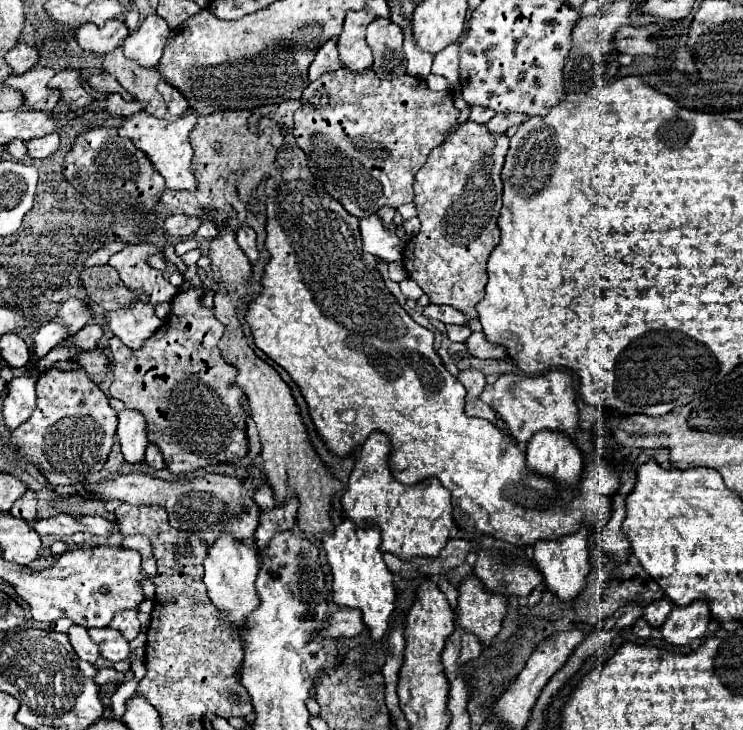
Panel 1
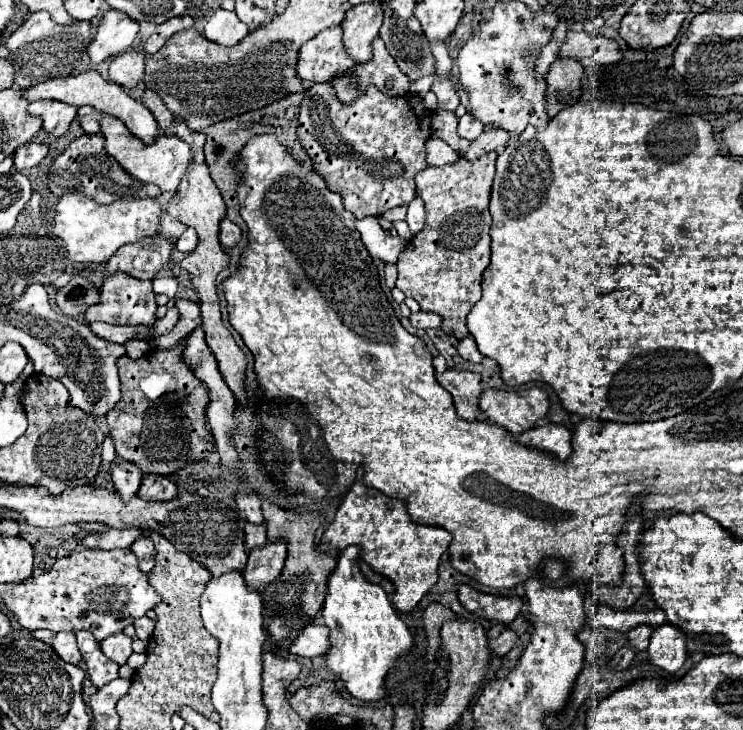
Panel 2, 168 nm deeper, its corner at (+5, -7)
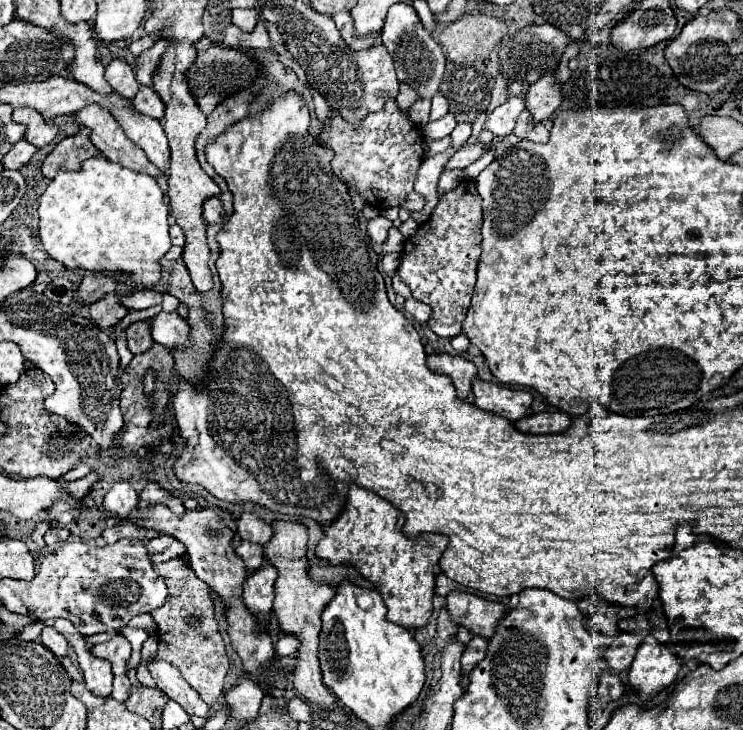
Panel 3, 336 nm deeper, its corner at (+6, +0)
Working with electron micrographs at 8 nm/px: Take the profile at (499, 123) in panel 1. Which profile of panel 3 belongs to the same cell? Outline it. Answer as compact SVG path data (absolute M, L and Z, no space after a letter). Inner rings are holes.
M478 141L476 145L470 145L470 147L460 149L460 151L448 161L446 169L456 169L456 167L464 169L464 167L468 167L470 163L474 163L474 161L484 153L484 149L486 149L486 145L484 145L482 141Z

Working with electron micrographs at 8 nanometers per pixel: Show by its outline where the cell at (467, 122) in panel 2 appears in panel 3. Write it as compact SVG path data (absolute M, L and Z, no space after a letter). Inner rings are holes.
M458 123L456 129L450 133L450 137L452 137L452 145L456 147L456 145L464 143L464 141L470 137L470 133L472 133L472 125L470 125L470 123Z

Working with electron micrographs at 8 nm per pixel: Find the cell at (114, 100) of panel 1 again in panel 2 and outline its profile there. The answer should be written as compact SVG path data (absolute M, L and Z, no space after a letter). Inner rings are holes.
M87 106L77 108L77 118L85 134L99 134L99 116L105 116L105 114L95 112L95 108L87 108Z

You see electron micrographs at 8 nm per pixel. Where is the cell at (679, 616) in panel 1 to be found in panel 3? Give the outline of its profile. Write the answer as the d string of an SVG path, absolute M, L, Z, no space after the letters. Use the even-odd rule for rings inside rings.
M646 637L632 661L628 681L630 687L642 699L650 699L654 693L668 687L676 679L678 671L678 655L674 655L666 645L658 643L654 637Z

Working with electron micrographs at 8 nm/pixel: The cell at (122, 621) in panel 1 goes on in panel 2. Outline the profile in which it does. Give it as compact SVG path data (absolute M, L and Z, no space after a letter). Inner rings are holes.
M119 632L119 634L115 634L115 636L109 636L107 640L103 640L101 642L101 652L109 658L109 660L113 660L113 662L117 662L119 666L123 666L123 664L127 664L127 658L131 656L131 638L129 636L125 636L123 632Z

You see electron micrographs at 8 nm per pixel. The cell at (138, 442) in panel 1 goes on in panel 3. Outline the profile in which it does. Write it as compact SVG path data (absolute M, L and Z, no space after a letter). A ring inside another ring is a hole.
M116 481L104 497L104 509L108 509L116 519L126 519L126 515L138 505L138 495L130 481Z

